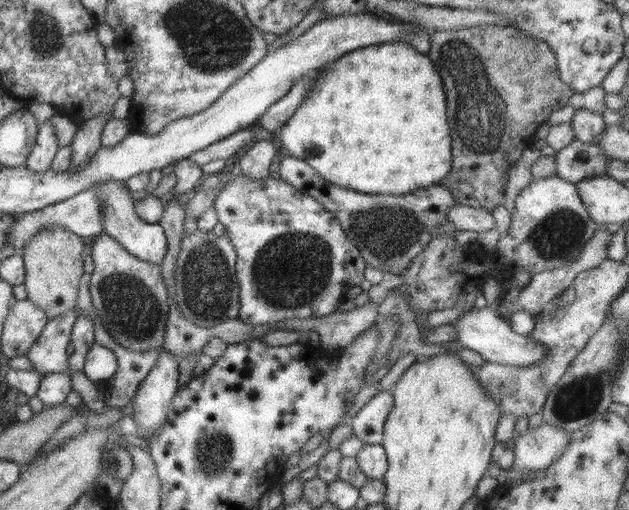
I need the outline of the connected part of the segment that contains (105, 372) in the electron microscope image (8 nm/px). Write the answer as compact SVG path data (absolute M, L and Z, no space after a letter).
M93 342L85 353L83 365L83 372L87 379L103 384L105 380L113 375L116 368L117 359L115 353L111 349Z

